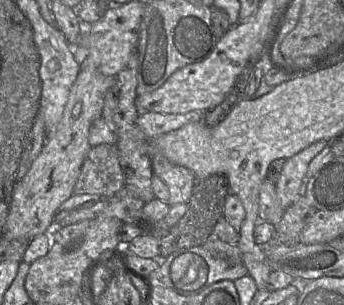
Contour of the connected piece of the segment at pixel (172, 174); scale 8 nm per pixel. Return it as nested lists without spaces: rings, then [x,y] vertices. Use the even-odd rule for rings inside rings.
[[[161,154],[151,157],[153,175],[159,177],[169,190],[169,206],[187,203],[192,196],[195,176],[189,169],[171,163]]]

